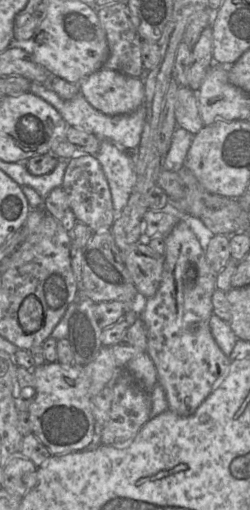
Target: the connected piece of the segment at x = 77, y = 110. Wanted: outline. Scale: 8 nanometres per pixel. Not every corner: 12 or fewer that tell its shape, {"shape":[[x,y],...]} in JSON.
{"shape":[[31,82],[29,92],[52,105],[68,126],[93,133],[126,151],[140,144],[141,105],[109,116],[81,92],[70,100]]}

